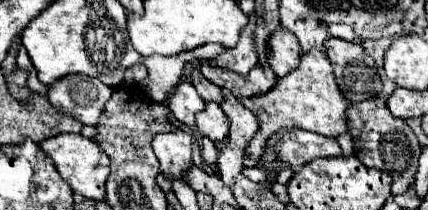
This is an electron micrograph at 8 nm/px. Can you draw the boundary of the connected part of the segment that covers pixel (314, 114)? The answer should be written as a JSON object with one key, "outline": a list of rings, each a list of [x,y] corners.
{"outline":[[[310,50],[300,56],[300,64],[296,70],[290,74],[276,78],[274,88],[270,88],[264,94],[250,96],[250,98],[238,98],[250,112],[256,114],[260,122],[258,134],[250,140],[246,148],[246,158],[244,166],[256,166],[256,162],[262,156],[262,148],[266,138],[270,138],[274,132],[282,132],[288,128],[302,128],[302,130],[312,130],[316,134],[324,136],[338,136],[346,130],[346,106],[348,102],[340,96],[340,90],[336,86],[334,74],[332,74],[332,64],[328,56],[320,50]]]}

